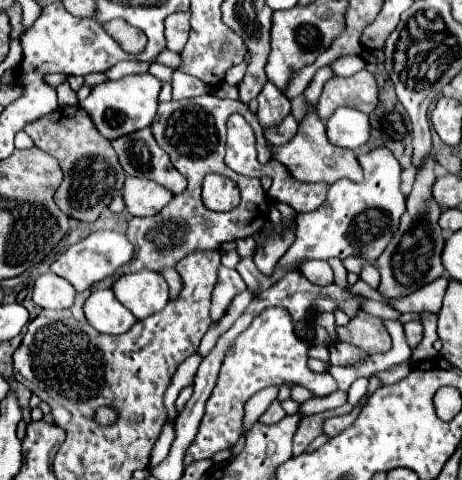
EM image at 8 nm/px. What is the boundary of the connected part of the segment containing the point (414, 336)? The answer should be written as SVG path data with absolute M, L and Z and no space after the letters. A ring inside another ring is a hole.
M409 321L409 323L405 323L403 327L405 327L405 337L407 337L409 347L411 347L411 349L417 347L419 341L421 341L421 337L423 337L423 325L421 325L419 321Z

